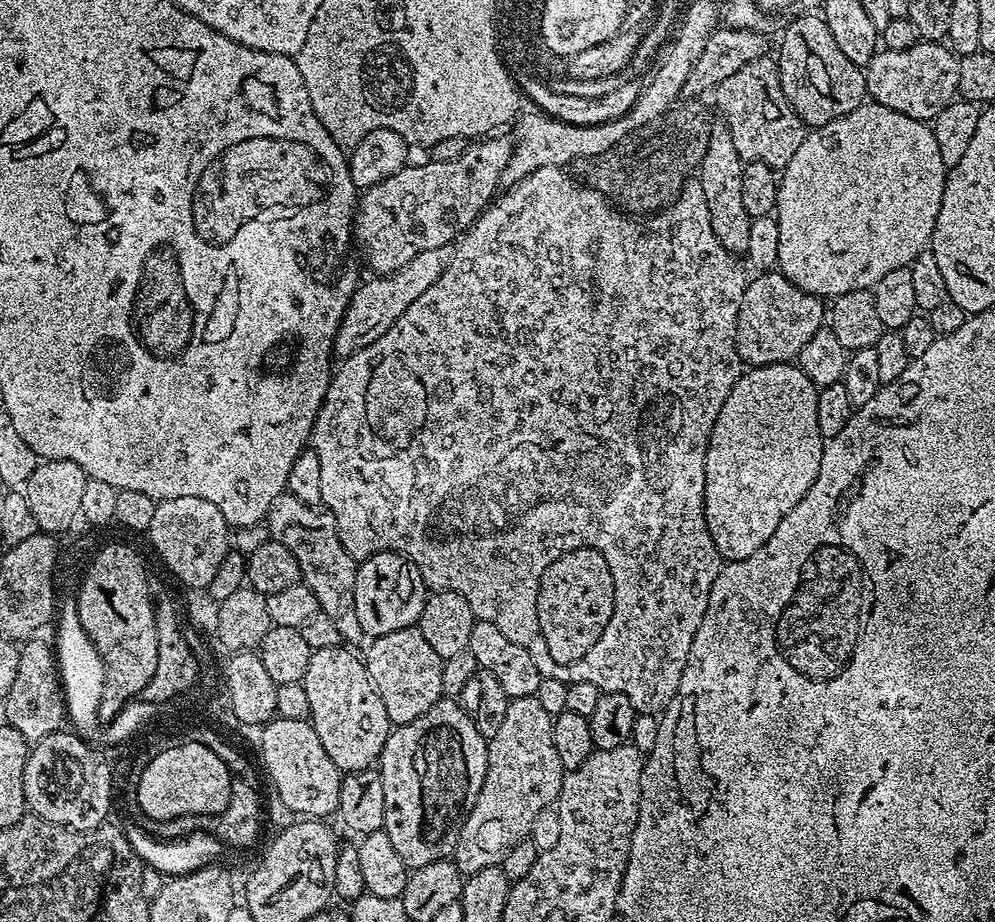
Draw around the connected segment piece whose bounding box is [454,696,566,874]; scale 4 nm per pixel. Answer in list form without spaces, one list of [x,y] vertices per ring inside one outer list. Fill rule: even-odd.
[[[518,696],[510,702],[510,710],[506,710],[502,727],[498,734],[494,734],[494,738],[488,741],[488,765],[484,785],[458,834],[454,859],[461,872],[471,874],[499,866],[510,849],[519,840],[527,837],[530,822],[534,822],[538,810],[555,805],[559,801],[564,790],[566,773],[562,762],[558,762],[558,750],[554,748],[553,719],[535,696]]]

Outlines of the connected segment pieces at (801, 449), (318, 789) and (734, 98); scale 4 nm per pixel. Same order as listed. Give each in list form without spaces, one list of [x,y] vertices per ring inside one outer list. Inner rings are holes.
[[[792,362],[786,364],[767,364],[761,368],[749,367],[741,375],[736,385],[730,390],[730,394],[726,398],[726,402],[722,406],[718,418],[714,422],[714,430],[710,434],[710,442],[706,450],[704,517],[706,518],[706,526],[710,530],[710,538],[714,538],[714,546],[719,550],[721,557],[725,561],[745,560],[746,558],[750,558],[750,554],[754,554],[754,550],[762,550],[762,546],[766,546],[770,534],[774,534],[774,530],[778,530],[778,522],[782,522],[782,518],[786,518],[786,514],[790,514],[790,510],[794,510],[794,506],[798,506],[798,502],[802,502],[802,498],[810,490],[814,478],[818,478],[818,470],[822,462],[825,443],[824,437],[820,435],[820,431],[818,430],[817,386],[814,382],[810,382],[810,378],[806,378],[806,374],[799,366]]]
[[[273,718],[263,725],[260,736],[260,752],[264,755],[264,768],[280,795],[280,800],[300,818],[328,818],[340,806],[340,781],[342,773],[334,762],[330,762],[330,754],[322,750],[322,742],[318,742],[318,734],[308,720],[281,720]]]
[[[768,56],[760,57],[742,66],[736,74],[731,74],[714,89],[716,104],[720,107],[722,122],[730,132],[730,138],[734,138],[734,150],[742,161],[766,162],[766,166],[782,170],[798,154],[798,146],[802,146],[806,135],[806,126],[798,118],[798,114],[793,112],[786,94],[782,92],[782,82],[780,81],[780,65],[775,59]]]

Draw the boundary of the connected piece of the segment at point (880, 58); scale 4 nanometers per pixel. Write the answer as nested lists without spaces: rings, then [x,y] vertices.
[[[921,42],[910,46],[910,50],[894,50],[893,52],[880,50],[864,68],[864,81],[868,87],[867,95],[875,103],[906,114],[915,120],[931,122],[935,120],[938,113],[946,110],[946,106],[950,106],[953,100],[957,99],[958,57],[951,47],[940,42]]]

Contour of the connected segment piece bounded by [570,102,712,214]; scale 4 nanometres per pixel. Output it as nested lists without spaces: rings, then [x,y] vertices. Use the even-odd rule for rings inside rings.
[[[684,102],[679,106],[669,108],[658,118],[654,118],[640,128],[634,129],[630,134],[626,134],[626,138],[622,138],[617,144],[610,146],[610,150],[597,156],[587,156],[572,161],[570,168],[587,187],[602,194],[604,199],[617,209],[628,214],[651,214],[669,199],[673,190],[679,189],[684,181],[699,169],[702,158],[708,149],[711,133],[712,124],[700,102]]]

